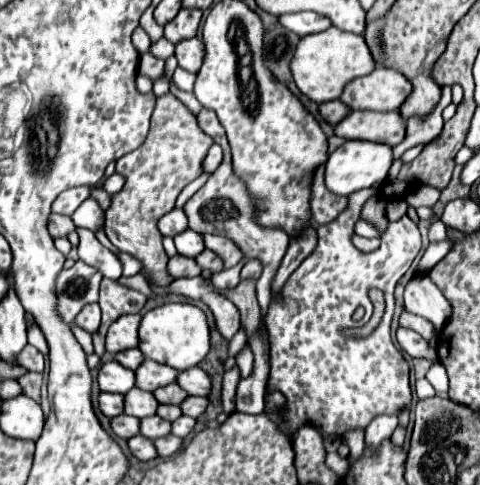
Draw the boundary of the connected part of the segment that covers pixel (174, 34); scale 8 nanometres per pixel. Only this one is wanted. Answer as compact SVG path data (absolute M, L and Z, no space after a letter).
M180 10L176 14L174 20L170 20L166 26L164 26L164 38L170 40L172 44L178 44L182 40L188 40L188 38L194 38L196 32L198 32L198 24L200 24L200 18L202 18L202 12L200 10Z

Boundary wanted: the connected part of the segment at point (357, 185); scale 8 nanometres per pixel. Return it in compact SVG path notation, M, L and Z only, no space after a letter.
M346 140L340 148L336 148L326 162L326 186L330 192L338 196L348 196L362 188L372 188L378 182L388 178L388 170L392 166L392 148L378 142L362 142L362 140Z

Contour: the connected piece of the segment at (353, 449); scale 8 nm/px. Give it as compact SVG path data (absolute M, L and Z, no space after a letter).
M354 430L354 432L348 432L344 436L344 442L348 444L350 448L350 456L348 456L348 464L356 464L362 456L364 456L364 430Z

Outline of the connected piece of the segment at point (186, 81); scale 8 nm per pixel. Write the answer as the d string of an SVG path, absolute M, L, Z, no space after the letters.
M176 68L174 74L172 74L172 84L178 88L178 90L184 90L184 92L192 92L192 86L194 86L194 80L196 76L192 72L186 72L184 68Z

